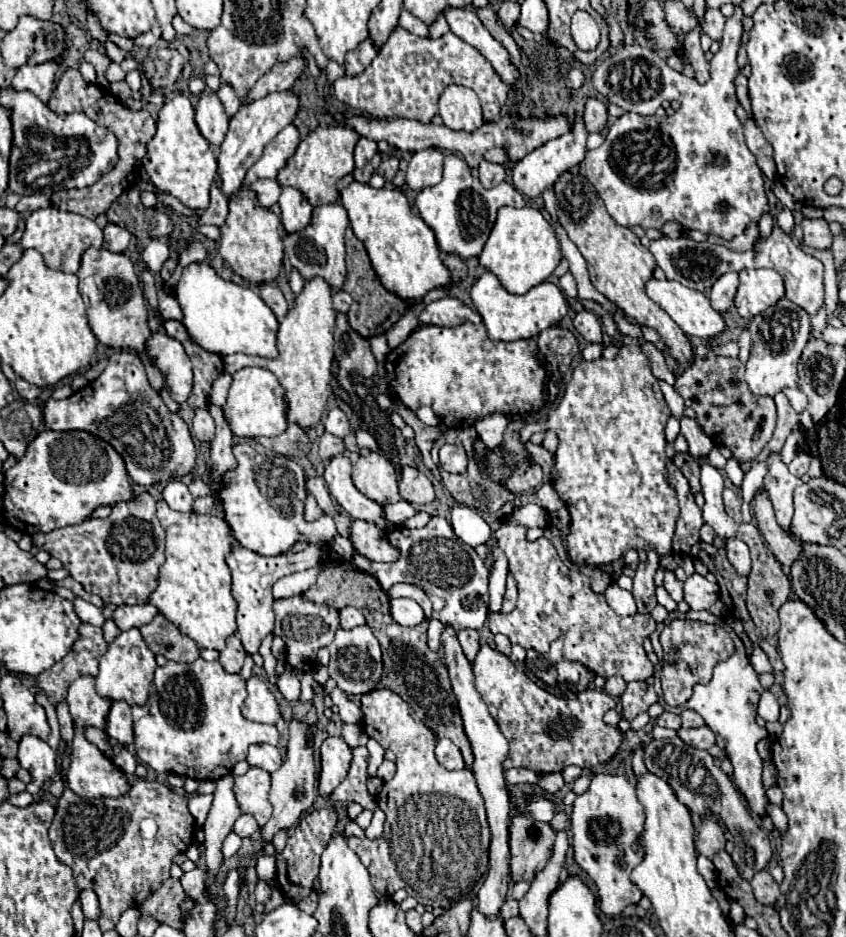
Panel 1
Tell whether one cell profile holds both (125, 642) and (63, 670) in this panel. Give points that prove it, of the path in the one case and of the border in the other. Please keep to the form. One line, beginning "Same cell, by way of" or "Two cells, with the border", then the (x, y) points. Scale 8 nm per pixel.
Two cells, with the border (95, 678), (98, 676), (99, 673), (100, 659), (107, 653), (108, 645)

